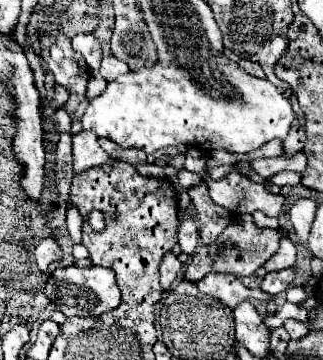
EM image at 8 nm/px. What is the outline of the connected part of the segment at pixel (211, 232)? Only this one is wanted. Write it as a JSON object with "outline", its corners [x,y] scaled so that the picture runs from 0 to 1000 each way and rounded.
{"outline":[[[635,508],[585,519],[579,536],[585,536],[598,575],[610,586],[622,675],[659,675],[678,658],[678,647],[690,647],[690,636],[721,614],[715,592],[653,558]]]}

